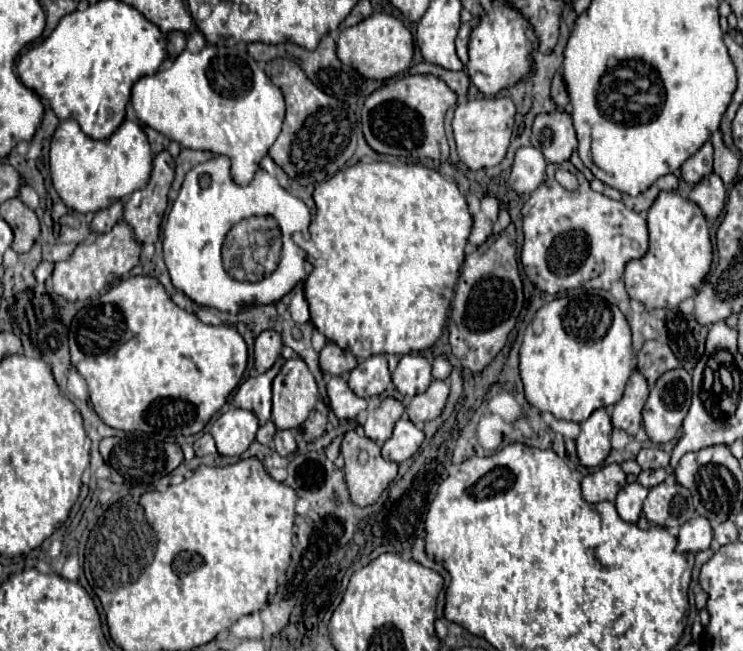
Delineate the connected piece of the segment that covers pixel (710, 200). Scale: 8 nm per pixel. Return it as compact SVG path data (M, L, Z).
M709 174L707 178L703 178L693 186L689 194L689 200L693 200L705 212L707 220L715 220L721 214L726 197L727 189L717 174Z

